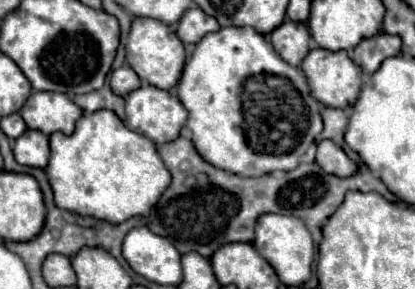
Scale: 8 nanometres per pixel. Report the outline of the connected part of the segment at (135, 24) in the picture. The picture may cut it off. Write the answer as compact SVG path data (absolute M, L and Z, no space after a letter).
M136 17L132 21L132 29L130 29L128 43L126 43L126 61L138 73L142 85L156 85L158 89L172 89L182 75L186 53L184 53L182 41L176 37L172 27L156 19Z

